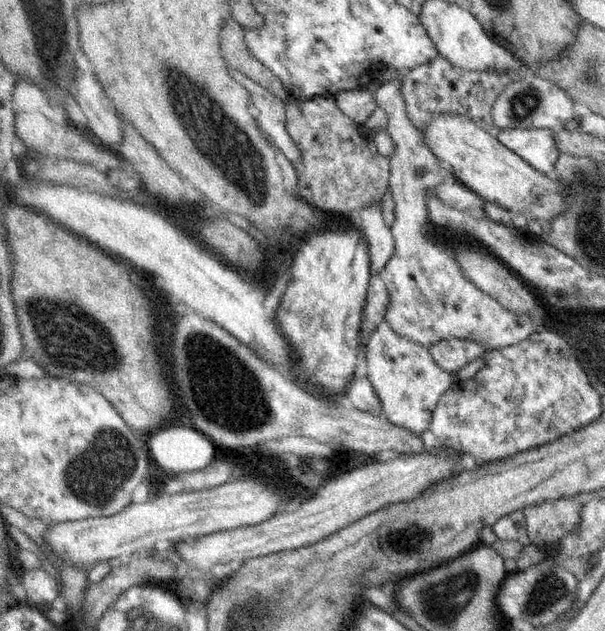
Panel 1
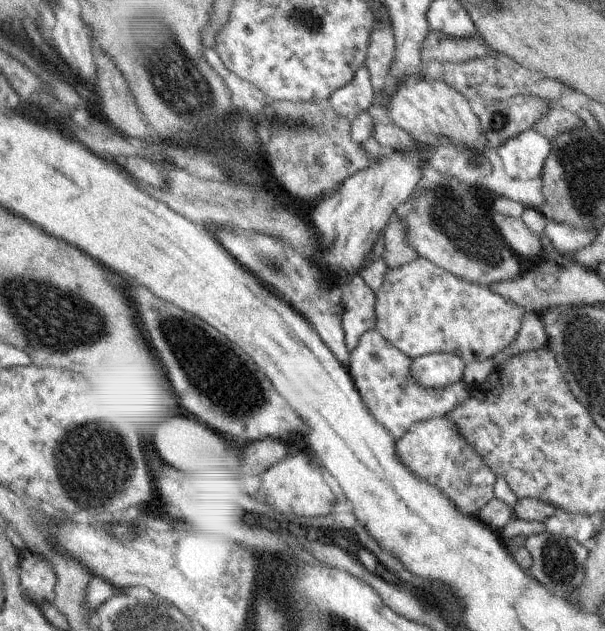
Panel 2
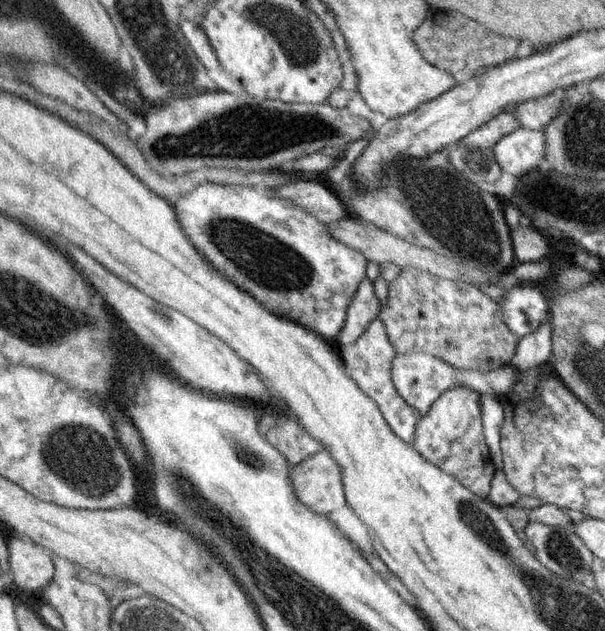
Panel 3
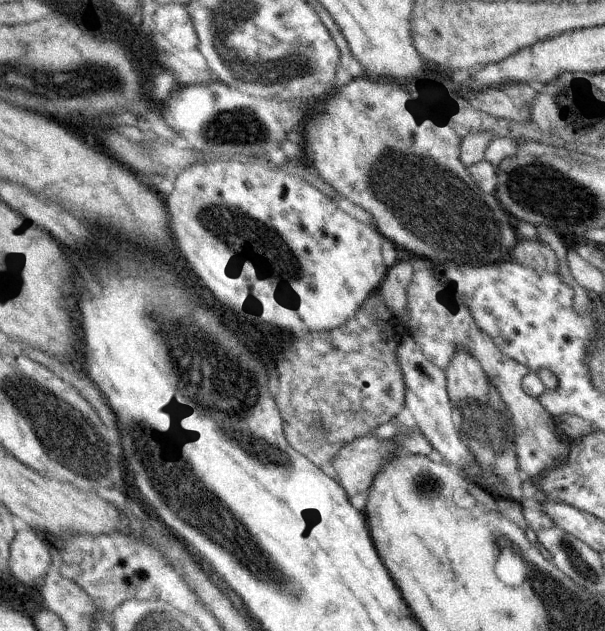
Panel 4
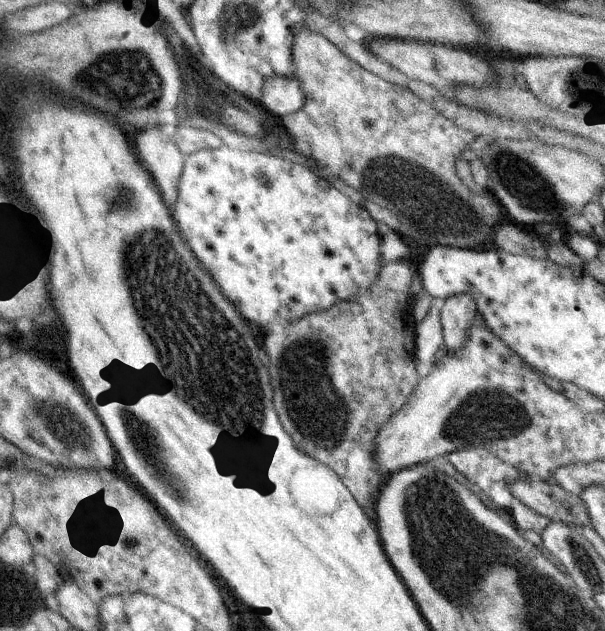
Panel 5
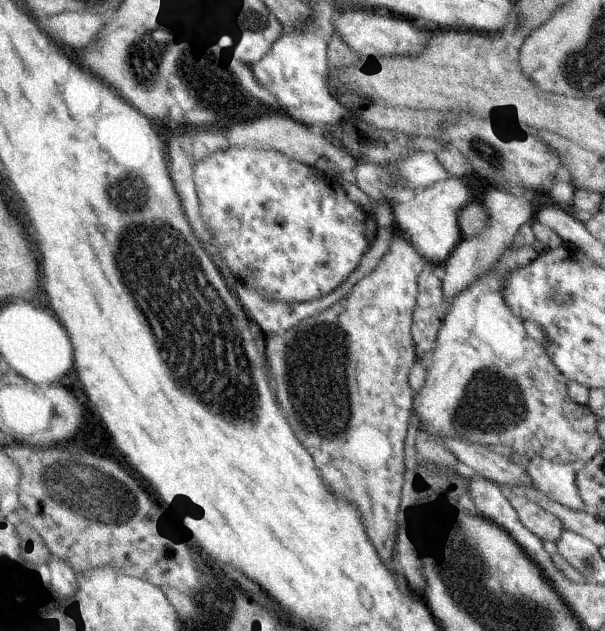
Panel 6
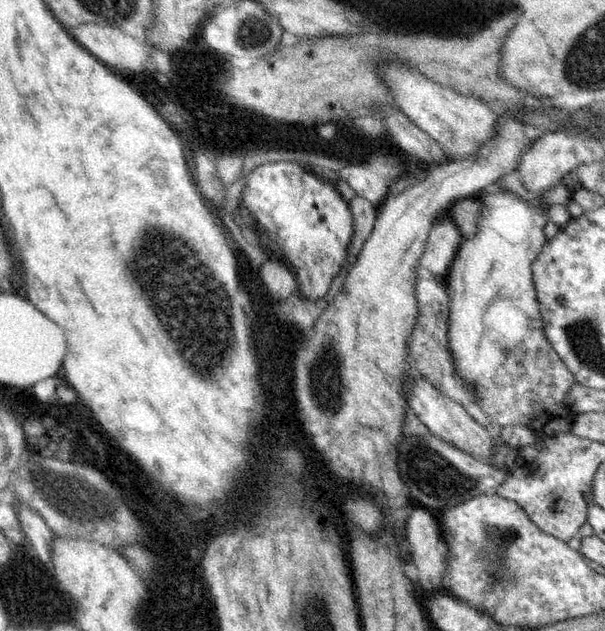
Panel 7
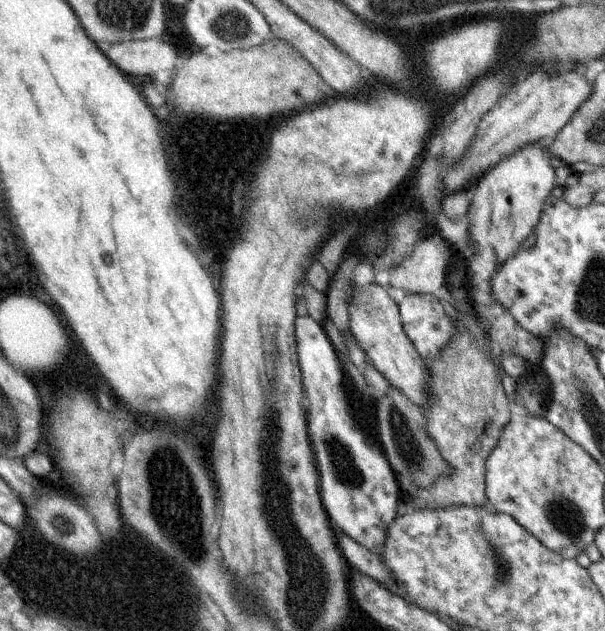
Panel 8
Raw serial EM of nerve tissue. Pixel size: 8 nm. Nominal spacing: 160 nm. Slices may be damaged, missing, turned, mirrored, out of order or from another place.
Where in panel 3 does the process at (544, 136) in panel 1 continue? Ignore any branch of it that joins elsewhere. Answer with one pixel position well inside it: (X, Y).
(520, 152)

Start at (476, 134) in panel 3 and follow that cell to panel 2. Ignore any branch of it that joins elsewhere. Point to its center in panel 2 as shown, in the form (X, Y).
(510, 117)

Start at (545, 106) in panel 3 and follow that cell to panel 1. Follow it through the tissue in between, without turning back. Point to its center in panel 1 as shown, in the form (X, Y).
(580, 145)

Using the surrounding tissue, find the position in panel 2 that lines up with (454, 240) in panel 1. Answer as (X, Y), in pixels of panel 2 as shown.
(452, 243)

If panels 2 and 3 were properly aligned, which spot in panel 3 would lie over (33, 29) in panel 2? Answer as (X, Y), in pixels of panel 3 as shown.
(27, 15)

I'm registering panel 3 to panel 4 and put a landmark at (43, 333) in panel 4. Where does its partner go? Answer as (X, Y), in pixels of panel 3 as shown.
(42, 345)

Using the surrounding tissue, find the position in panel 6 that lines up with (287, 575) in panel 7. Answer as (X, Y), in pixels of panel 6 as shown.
(284, 582)

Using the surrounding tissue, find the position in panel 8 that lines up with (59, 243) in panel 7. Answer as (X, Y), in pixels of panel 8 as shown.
(66, 234)

